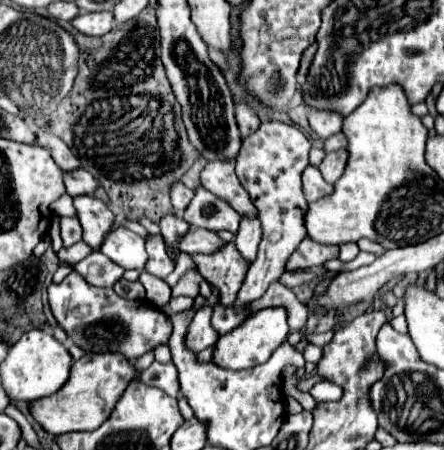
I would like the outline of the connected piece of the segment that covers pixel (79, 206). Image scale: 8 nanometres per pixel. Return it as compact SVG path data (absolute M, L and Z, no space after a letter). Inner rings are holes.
M85 195L85 197L73 197L73 205L77 209L81 227L83 227L83 241L93 247L99 249L99 245L103 243L105 235L109 233L115 215L109 211L109 207L93 197L93 195Z

